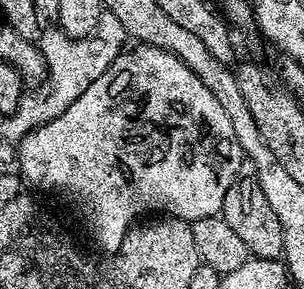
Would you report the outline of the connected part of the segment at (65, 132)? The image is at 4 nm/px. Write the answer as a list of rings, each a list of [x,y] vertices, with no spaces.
[[[140,44],[135,48],[137,50],[125,49],[118,55],[106,72],[102,72],[102,76],[99,76],[98,80],[91,84],[78,100],[74,100],[66,108],[66,112],[46,124],[42,124],[36,130],[29,130],[28,135],[23,138],[18,147],[20,177],[29,187],[35,188],[37,191],[61,190],[62,193],[69,194],[74,201],[80,202],[81,208],[84,209],[84,218],[88,221],[88,230],[92,233],[93,240],[104,249],[101,251],[105,255],[115,254],[119,250],[122,240],[139,219],[136,217],[146,213],[147,210],[161,210],[159,212],[161,215],[182,218],[189,224],[199,218],[217,217],[224,209],[226,192],[230,188],[230,184],[240,174],[242,161],[238,136],[234,136],[234,124],[230,124],[230,120],[226,116],[226,108],[222,108],[222,104],[218,104],[218,96],[214,96],[214,92],[210,92],[210,88],[206,88],[206,84],[202,84],[202,80],[198,80],[198,76],[194,72],[190,72],[190,68],[186,68],[186,64],[182,64],[182,60],[178,60],[178,56],[157,46]]]

